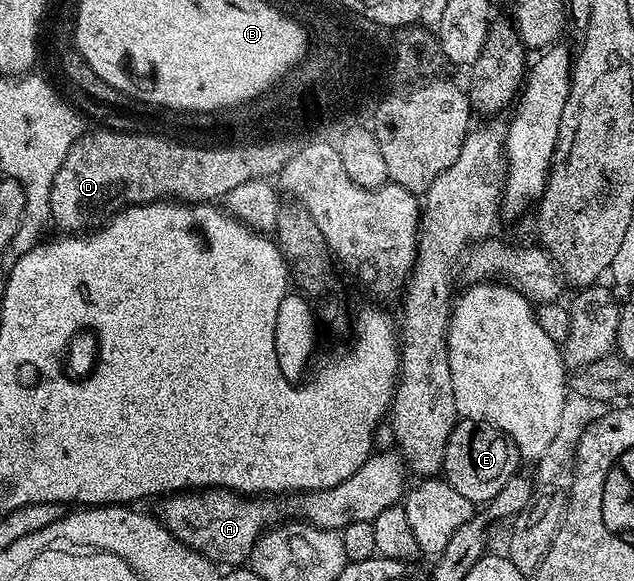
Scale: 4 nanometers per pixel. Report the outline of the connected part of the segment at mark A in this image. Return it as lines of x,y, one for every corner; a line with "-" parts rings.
398,450
381,451
372,453
365,465
361,465
361,469
349,477
349,481
341,481
341,485
324,491
291,493
278,499
244,497
235,491
222,489
196,489
160,498
157,518
182,543
201,552
212,563
243,565
248,562
258,539
280,522
279,515
302,517
312,527
340,532
345,525
353,525
353,521
373,523
385,509
396,506
404,498
408,486
405,464

